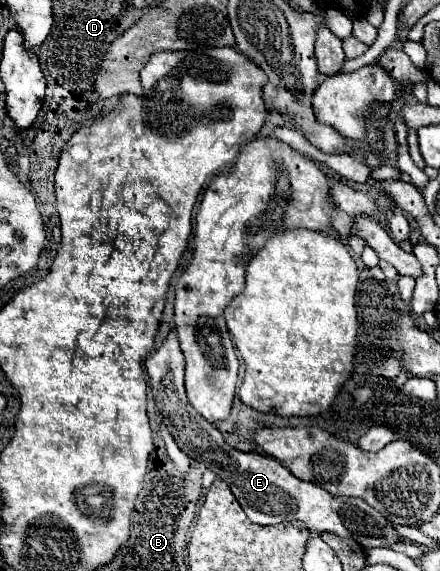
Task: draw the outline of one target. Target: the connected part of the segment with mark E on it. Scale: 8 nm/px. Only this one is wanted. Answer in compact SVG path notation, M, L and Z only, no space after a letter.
M170 333L160 349L156 349L146 359L146 371L150 375L152 393L156 401L156 409L162 413L162 423L174 437L176 445L194 461L206 465L214 471L226 485L230 485L234 497L242 505L244 513L250 521L258 525L274 525L282 521L302 521L308 529L330 531L344 539L358 541L364 549L370 547L390 547L400 543L400 535L390 521L384 519L376 509L372 509L366 501L356 497L332 497L328 491L320 489L310 481L302 481L292 475L284 465L280 465L270 455L260 453L244 453L232 449L224 439L218 427L196 413L196 409L188 403L186 387L184 387L184 355L180 351L178 339Z

